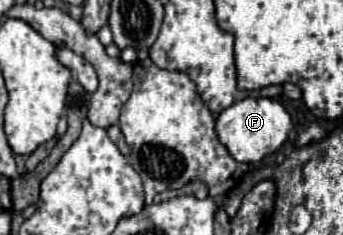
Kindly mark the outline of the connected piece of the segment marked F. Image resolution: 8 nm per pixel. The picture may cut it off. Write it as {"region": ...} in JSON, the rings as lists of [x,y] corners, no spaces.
{"region":[[[244,98],[226,108],[216,120],[216,134],[236,162],[260,162],[280,150],[292,130],[292,120],[284,106],[270,98]]]}

